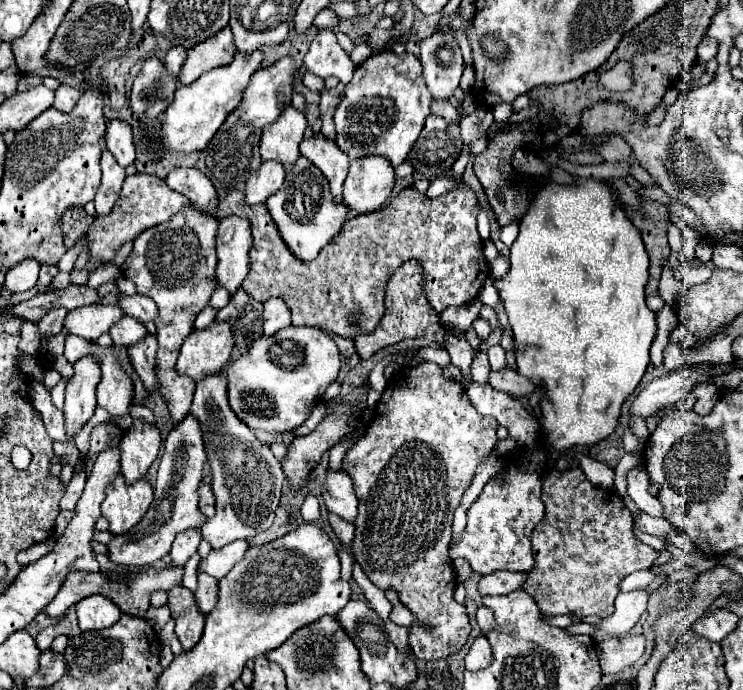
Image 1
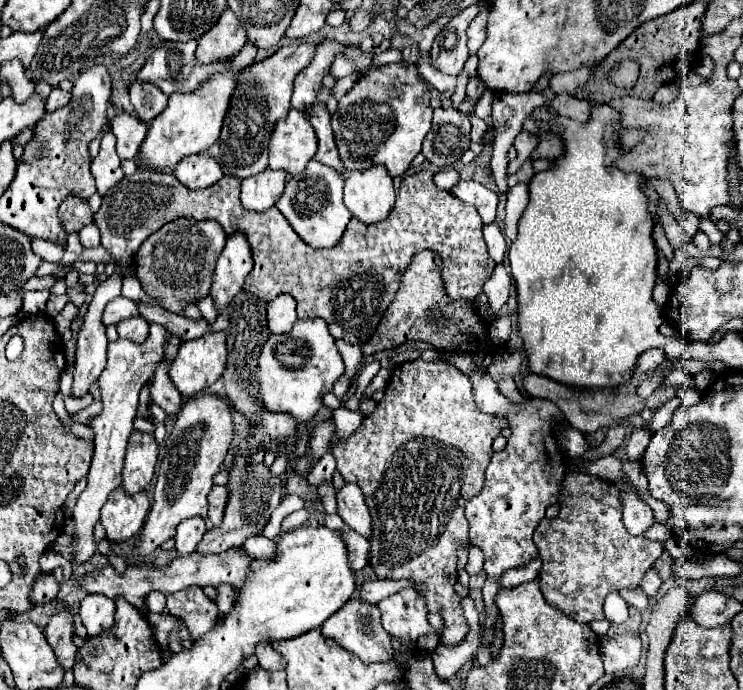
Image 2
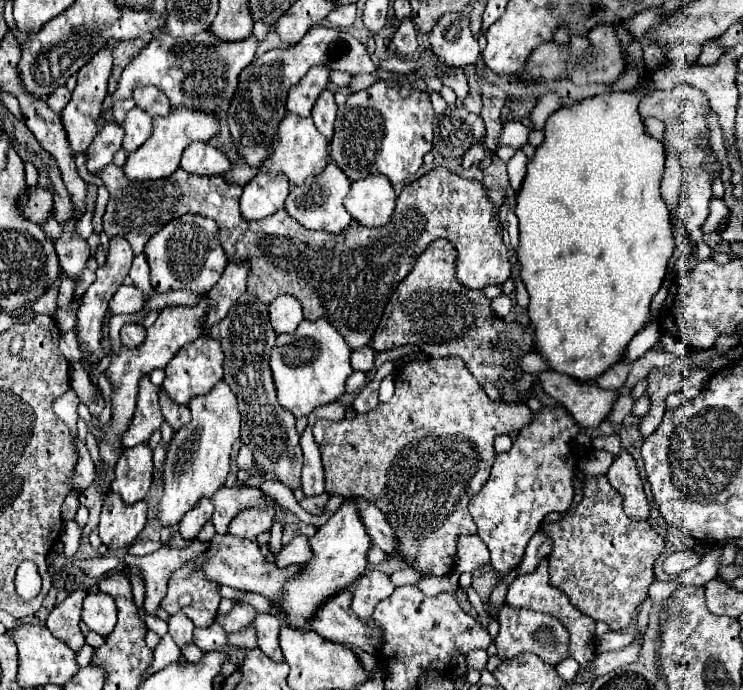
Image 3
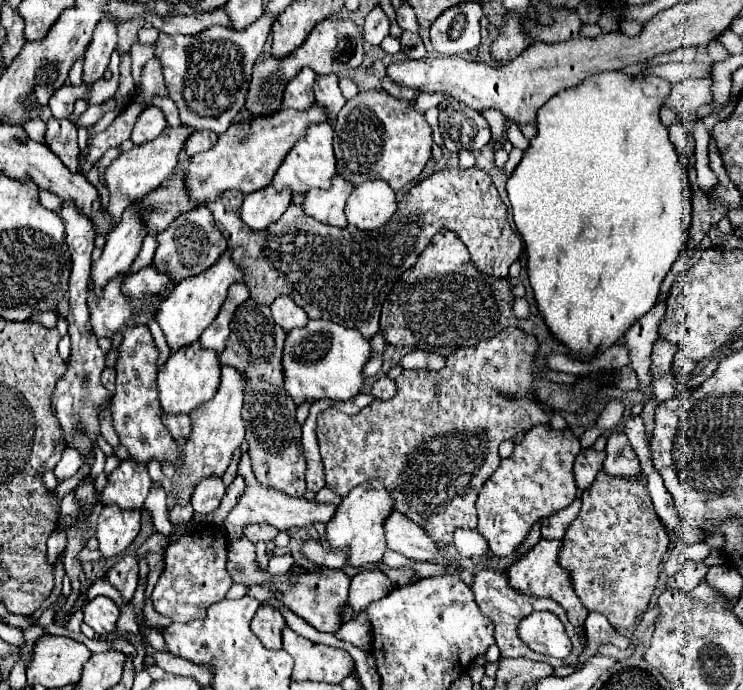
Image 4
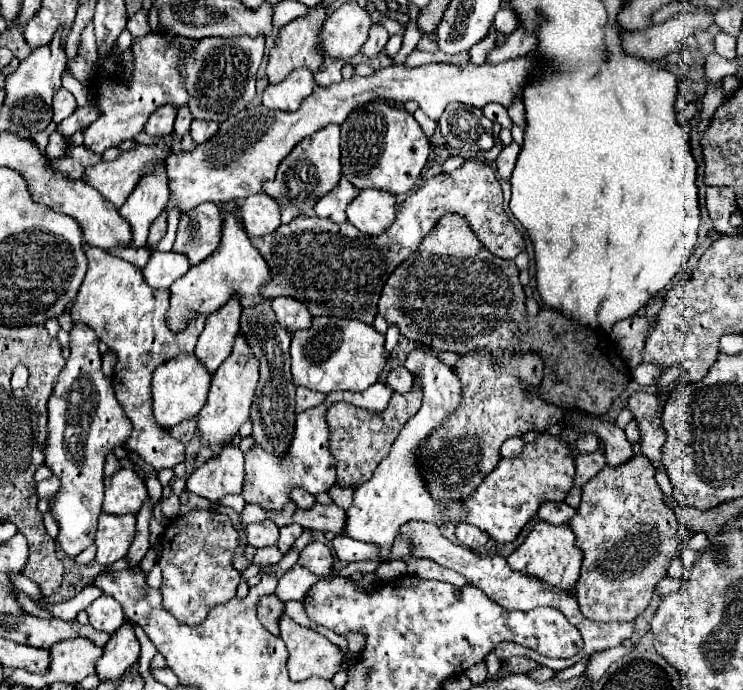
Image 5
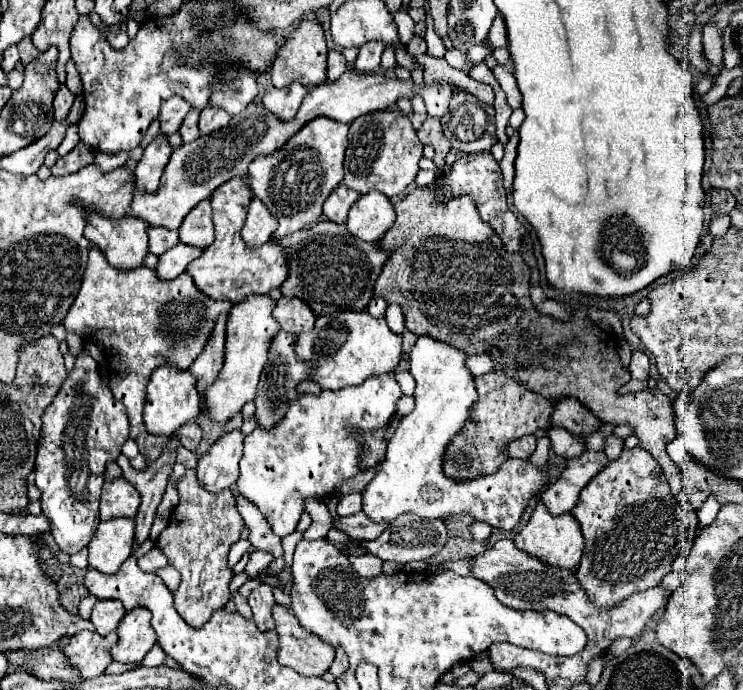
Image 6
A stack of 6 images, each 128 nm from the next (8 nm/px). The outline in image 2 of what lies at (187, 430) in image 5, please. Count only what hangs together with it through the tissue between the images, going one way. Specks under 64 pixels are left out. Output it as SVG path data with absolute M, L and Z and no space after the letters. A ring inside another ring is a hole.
M160 364L156 368L156 374L150 380L150 398L170 416L176 418L182 412L182 396L176 392L172 380L168 378L166 364Z

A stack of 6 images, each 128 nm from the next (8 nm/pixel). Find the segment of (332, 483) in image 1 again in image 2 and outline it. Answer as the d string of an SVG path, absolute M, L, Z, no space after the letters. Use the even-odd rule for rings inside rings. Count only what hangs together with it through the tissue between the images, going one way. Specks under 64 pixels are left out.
M344 484L344 488L336 494L336 500L340 518L360 536L372 538L372 516L360 488L356 484Z

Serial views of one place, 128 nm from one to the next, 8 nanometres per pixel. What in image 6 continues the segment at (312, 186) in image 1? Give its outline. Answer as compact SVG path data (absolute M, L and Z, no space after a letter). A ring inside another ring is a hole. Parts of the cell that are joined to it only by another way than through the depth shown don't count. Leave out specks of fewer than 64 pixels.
M340 184L324 202L324 216L332 222L346 222L346 214L350 210L350 206L360 198L358 192L346 188L344 184Z

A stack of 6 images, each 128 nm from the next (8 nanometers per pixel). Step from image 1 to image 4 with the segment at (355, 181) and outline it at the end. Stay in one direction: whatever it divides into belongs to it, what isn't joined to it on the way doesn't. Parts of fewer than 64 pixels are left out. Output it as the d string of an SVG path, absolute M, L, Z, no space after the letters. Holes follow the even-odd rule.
M384 180L364 182L354 188L346 202L348 224L360 230L384 226L396 212L396 194Z

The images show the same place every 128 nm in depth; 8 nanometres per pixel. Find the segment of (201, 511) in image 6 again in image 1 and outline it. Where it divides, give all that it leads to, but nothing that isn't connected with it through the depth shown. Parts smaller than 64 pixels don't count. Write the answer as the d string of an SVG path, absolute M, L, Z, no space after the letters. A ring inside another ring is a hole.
M184 586L172 588L168 592L168 608L172 610L172 618L176 622L176 636L180 638L184 650L190 650L200 640L206 620L206 616L198 610L194 592Z

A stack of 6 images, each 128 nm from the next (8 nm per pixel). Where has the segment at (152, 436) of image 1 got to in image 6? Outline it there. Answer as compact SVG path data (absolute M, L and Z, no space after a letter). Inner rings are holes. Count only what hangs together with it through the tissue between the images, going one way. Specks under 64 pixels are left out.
M116 478L104 484L100 498L100 520L110 518L134 518L140 504L140 494L124 478Z

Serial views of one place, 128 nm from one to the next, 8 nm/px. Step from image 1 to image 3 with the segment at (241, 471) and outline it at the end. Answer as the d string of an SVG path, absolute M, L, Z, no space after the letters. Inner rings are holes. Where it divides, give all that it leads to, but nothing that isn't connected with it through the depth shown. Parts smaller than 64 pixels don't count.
M244 510L240 512L232 522L230 522L230 534L240 536L240 538L248 538L248 540L256 540L258 534L268 532L274 524L274 510ZM192 542L192 546L184 548L184 550L176 550L176 548L160 548L154 554L148 556L132 556L126 554L126 564L128 566L138 566L142 570L144 576L144 584L146 584L146 600L144 600L144 610L152 616L156 616L156 610L160 606L160 600L166 594L166 584L168 584L168 576L180 568L188 558L198 556L198 552L206 550L208 544L204 542Z

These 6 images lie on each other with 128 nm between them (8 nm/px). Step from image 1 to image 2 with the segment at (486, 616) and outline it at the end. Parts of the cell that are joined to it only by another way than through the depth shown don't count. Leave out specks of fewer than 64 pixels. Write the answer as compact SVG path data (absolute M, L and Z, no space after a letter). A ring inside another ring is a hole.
M474 374L472 378L476 404L482 412L508 412L512 436L508 438L508 446L502 452L492 456L485 472L485 482L482 492L466 502L466 520L470 524L470 544L476 544L484 552L484 570L488 574L482 594L488 610L488 618L484 622L484 636L478 648L480 666L490 664L490 644L494 638L494 622L498 616L498 608L494 606L494 596L500 590L500 576L506 570L518 568L534 560L536 544L532 542L534 528L544 518L546 508L560 502L562 482L566 474L566 466L562 460L562 452L554 438L554 426L566 424L564 414L550 400L530 398L522 404L512 404L498 388L496 382L488 374Z

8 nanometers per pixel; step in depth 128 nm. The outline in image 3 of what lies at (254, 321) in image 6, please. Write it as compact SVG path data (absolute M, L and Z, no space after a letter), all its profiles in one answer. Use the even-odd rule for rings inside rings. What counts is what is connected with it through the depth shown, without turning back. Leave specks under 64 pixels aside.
M220 380L206 396L195 396L189 404L192 420L188 426L176 432L170 442L164 462L164 494L160 498L162 526L174 526L182 516L192 510L202 496L212 496L216 488L222 488L230 472L230 452L236 440L240 440L240 410L234 392Z

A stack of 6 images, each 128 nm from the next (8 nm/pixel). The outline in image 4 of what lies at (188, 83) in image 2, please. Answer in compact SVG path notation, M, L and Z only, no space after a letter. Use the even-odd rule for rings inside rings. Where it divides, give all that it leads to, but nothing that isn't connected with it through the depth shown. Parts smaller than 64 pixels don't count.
M262 14L244 32L232 28L212 26L196 36L168 36L160 32L156 44L156 56L164 66L166 86L170 98L180 110L180 120L192 130L214 130L222 134L234 120L234 116L244 108L248 94L248 80L252 68L262 54L266 36L276 20L276 14ZM190 82L190 102L186 100L186 88ZM112 98L112 100L104 102L104 104L92 104L92 106L88 106L86 112L80 114L80 116L74 120L74 126L76 126L76 128L92 128L108 110L114 108L114 104L116 104L116 102L114 102L114 98Z

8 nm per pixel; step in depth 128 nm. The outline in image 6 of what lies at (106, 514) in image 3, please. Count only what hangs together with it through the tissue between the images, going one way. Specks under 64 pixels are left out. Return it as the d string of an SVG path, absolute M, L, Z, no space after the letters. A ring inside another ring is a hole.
M112 518L100 522L94 538L88 544L90 568L112 574L130 556L130 546L134 540L134 520Z

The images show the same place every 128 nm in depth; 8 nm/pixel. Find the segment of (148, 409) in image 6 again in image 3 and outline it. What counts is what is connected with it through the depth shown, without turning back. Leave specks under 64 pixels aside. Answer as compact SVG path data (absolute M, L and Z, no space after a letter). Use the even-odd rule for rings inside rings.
M200 336L192 344L186 344L184 348L180 348L180 352L168 362L168 366L164 368L166 378L164 378L162 390L168 394L168 398L172 398L172 402L186 406L190 398L208 394L222 380L224 376L222 360L224 360L224 354L220 350L220 342L216 338Z

